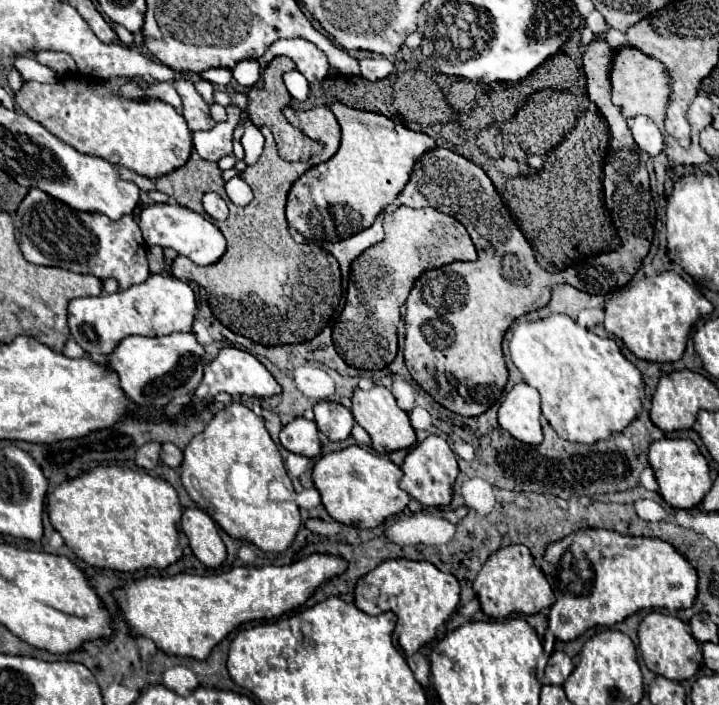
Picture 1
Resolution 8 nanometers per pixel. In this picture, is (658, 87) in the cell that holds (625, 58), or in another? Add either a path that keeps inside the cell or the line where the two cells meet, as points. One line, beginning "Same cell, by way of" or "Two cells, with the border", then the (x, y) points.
Same cell, by way of (642, 75)

